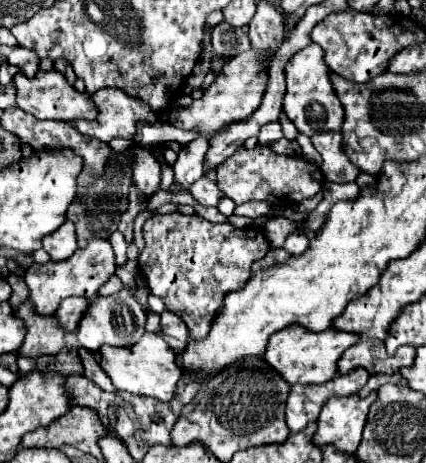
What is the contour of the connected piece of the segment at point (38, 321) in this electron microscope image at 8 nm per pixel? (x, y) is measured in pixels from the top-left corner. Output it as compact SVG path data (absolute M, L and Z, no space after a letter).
M25 300L17 308L17 316L27 326L25 342L17 352L19 356L37 358L43 354L57 354L63 348L65 332L59 322L55 322L55 316L35 314L35 306L31 306L31 300Z

